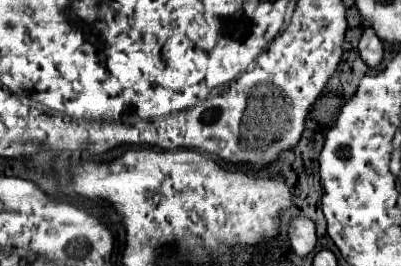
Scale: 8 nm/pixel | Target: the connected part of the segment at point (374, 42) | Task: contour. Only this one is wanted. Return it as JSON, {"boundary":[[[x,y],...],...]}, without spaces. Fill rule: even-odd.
{"boundary":[[[371,29],[363,31],[363,37],[361,37],[357,49],[359,49],[359,55],[361,55],[361,59],[367,67],[377,69],[381,65],[381,61],[383,61],[383,43],[377,39],[377,35]]]}

